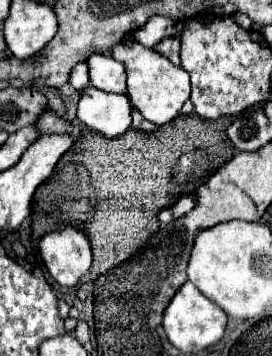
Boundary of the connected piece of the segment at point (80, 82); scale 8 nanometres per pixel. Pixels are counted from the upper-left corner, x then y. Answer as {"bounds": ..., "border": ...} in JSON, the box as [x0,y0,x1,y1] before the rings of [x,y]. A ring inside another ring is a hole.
{"bounds":[69,60,89,90],"border":[[[87,60],[79,62],[73,72],[71,72],[71,78],[69,78],[69,84],[75,88],[75,90],[81,90],[89,84],[89,66],[87,66]]]}

